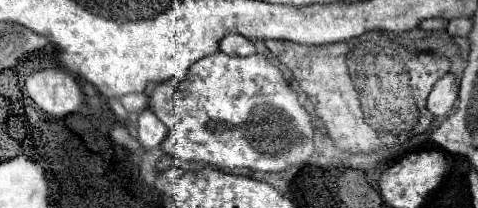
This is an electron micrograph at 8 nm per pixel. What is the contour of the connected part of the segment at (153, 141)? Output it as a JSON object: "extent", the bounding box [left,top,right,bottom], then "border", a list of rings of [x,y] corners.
{"extent":[138,109,166,151],"border":[[[144,109],[138,117],[138,143],[144,151],[150,151],[162,143],[166,135],[166,127],[162,127],[162,121],[154,117],[148,109]]]}

